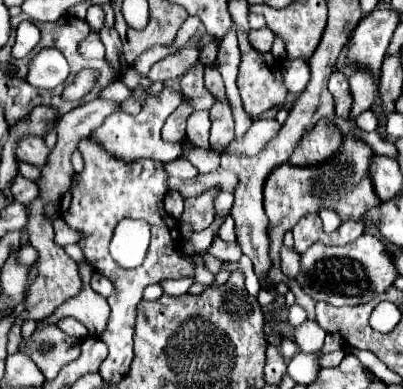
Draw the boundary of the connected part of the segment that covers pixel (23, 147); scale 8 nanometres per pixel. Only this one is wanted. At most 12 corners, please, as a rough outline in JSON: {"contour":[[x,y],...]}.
{"contour":[[44,138],[18,140],[16,156],[42,168],[48,158]]}

